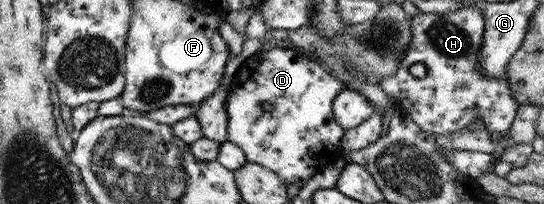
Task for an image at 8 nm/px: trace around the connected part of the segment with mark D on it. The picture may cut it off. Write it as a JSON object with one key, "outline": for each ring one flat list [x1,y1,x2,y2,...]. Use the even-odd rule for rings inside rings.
{"outline":[[273,44,268,51,258,51,246,58,228,85,226,141,235,144,248,162,268,168,285,184,294,184,298,180,307,182,341,156,338,144,345,130,332,117,332,100,343,88,341,79,332,76,321,63],[263,102,270,103,272,109,264,111,260,106]]}

